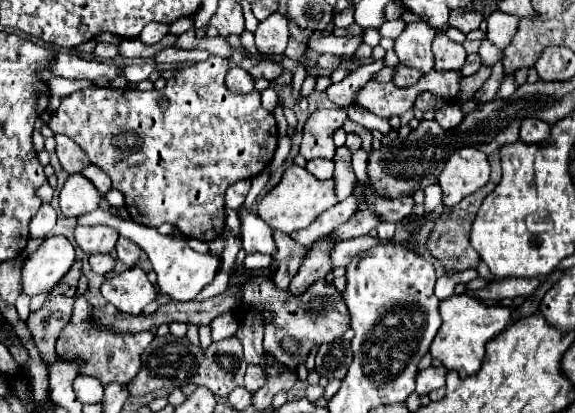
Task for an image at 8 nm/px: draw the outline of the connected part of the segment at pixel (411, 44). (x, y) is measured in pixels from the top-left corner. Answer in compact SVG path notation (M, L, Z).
M406 23L400 37L394 39L394 51L402 65L428 73L434 69L432 41L436 31L428 23Z

